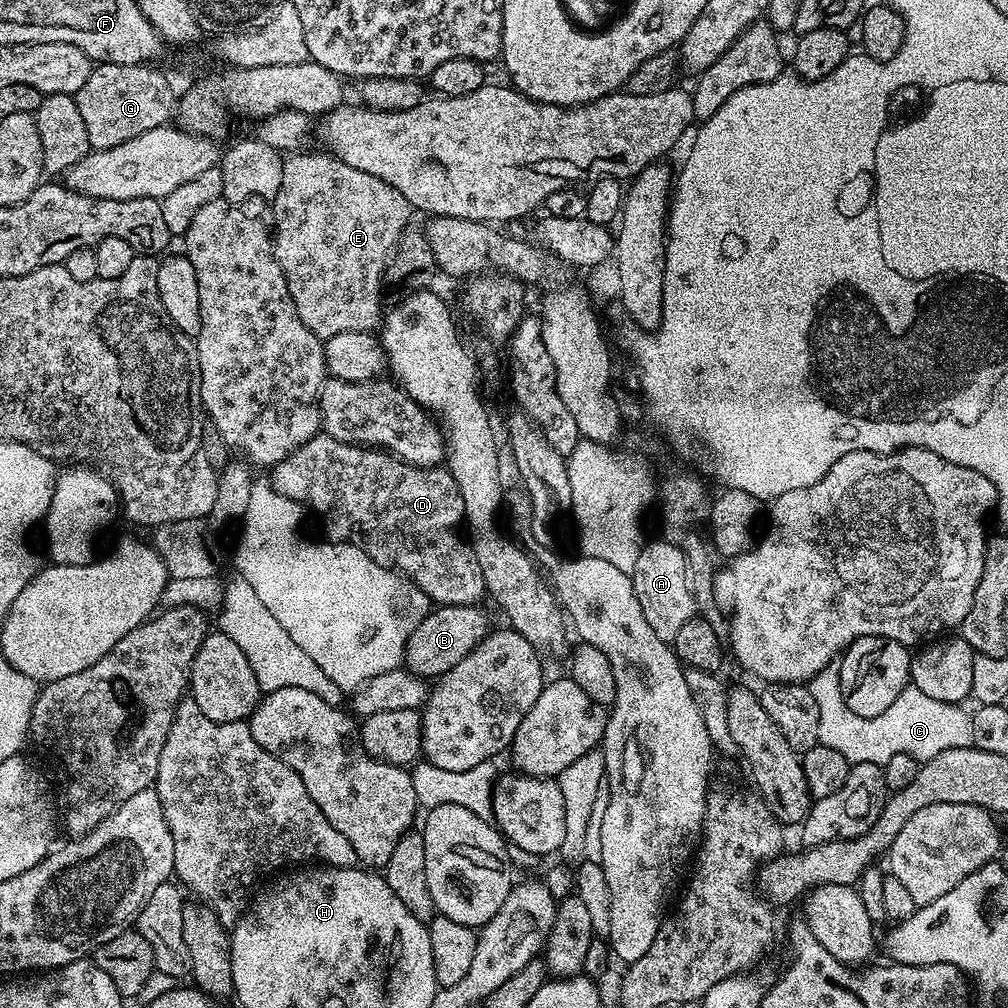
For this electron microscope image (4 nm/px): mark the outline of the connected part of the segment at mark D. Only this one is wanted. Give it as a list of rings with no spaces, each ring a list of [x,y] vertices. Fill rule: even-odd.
[[[317,434],[282,462],[272,465],[270,483],[278,494],[296,500],[305,509],[313,508],[329,541],[355,544],[378,566],[390,568],[405,580],[421,588],[436,606],[479,605],[486,589],[482,566],[472,553],[471,543],[462,531],[464,503],[447,467],[416,468],[397,456],[373,446],[339,440],[327,434]]]

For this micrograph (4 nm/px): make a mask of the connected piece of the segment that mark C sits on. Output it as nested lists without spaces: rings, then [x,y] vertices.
[[[835,663],[827,664],[810,681],[810,687],[814,702],[818,702],[820,743],[830,746],[830,750],[838,750],[838,754],[842,754],[849,765],[870,762],[883,766],[894,754],[910,754],[923,762],[934,758],[934,754],[942,754],[942,750],[973,747],[972,712],[960,704],[938,702],[938,698],[930,698],[917,688],[904,688],[882,714],[874,718],[862,718],[844,704]]]

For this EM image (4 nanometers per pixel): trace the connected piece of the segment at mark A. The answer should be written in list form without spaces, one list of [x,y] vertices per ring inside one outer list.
[[[662,538],[655,539],[637,551],[630,575],[638,606],[642,606],[646,622],[650,622],[650,630],[654,630],[660,640],[672,642],[680,627],[697,611],[696,600],[692,597],[692,584],[688,581],[690,562],[685,558],[684,552],[678,550],[678,546]]]

